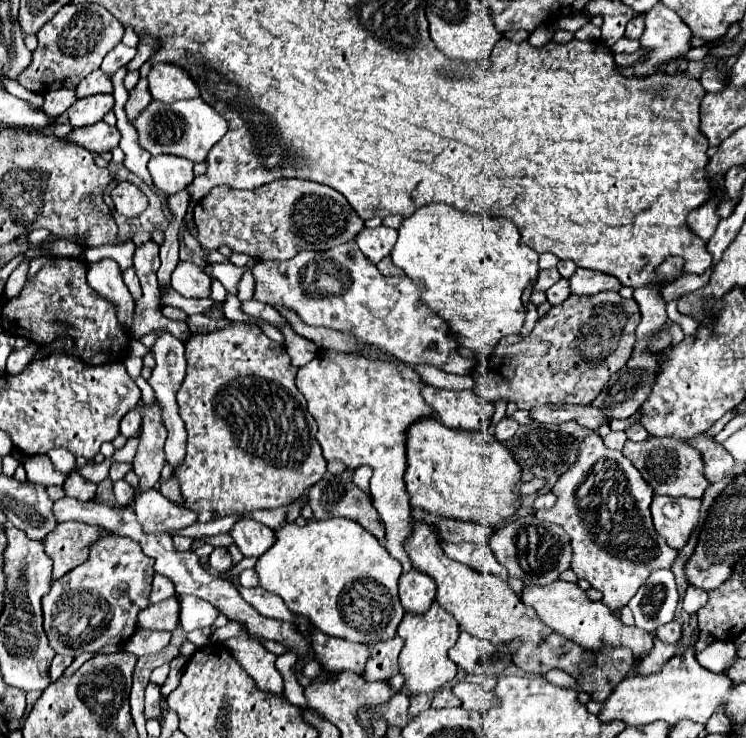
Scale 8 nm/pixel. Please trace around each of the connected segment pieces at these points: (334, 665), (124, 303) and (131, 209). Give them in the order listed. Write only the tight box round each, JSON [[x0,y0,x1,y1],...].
[[312,629,370,675],[88,259,134,327],[112,183,148,217]]

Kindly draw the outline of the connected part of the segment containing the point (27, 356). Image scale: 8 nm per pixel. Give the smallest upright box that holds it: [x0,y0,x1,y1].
[6,343,40,375]

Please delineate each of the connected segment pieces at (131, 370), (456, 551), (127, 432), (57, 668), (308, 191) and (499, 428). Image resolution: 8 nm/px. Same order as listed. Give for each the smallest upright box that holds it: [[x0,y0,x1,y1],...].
[[124,355,143,379],[438,537,508,581],[120,409,142,437],[50,655,72,681],[194,179,364,259],[494,417,518,441]]

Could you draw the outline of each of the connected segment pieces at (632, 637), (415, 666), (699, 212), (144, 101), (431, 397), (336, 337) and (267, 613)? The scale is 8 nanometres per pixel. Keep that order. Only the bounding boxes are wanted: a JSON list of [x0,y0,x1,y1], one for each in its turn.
[[520,581,654,659],[398,601,460,695],[688,201,720,241],[126,77,152,119],[422,385,494,431],[274,305,358,351],[238,585,296,621]]

